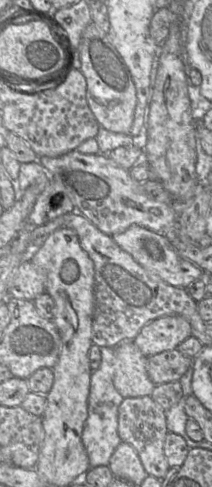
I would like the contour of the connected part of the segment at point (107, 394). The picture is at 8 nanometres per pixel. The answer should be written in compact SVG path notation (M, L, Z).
M100 347L101 363L90 378L88 417L82 432L82 443L89 458L90 468L108 466L111 456L122 442L118 435L118 409L124 398L114 386L114 348Z

